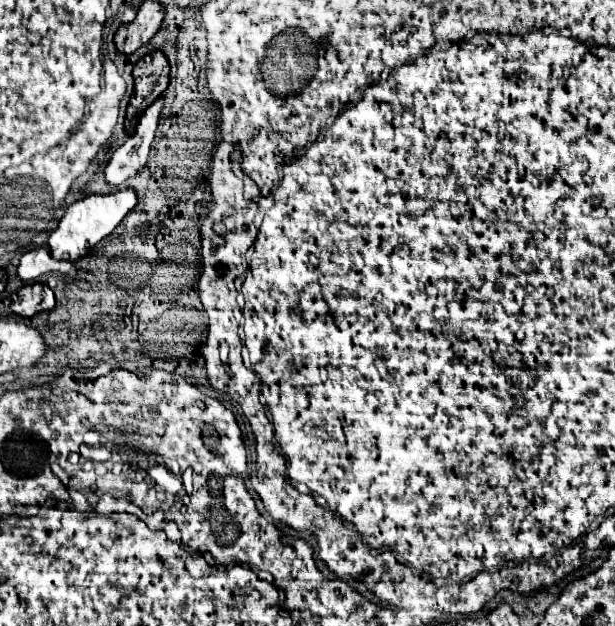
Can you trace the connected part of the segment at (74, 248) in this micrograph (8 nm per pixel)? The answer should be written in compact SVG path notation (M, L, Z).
M120 189L114 195L88 195L68 207L64 217L60 219L56 231L48 237L50 255L58 261L72 261L76 263L80 257L88 255L98 241L108 237L116 225L134 209L136 195L132 189Z

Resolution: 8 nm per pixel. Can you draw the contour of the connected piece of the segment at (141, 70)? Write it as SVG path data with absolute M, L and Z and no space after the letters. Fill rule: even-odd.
M154 51L150 57L142 57L132 71L134 77L134 99L140 101L136 105L140 111L150 107L168 87L168 73L170 65L162 51Z

